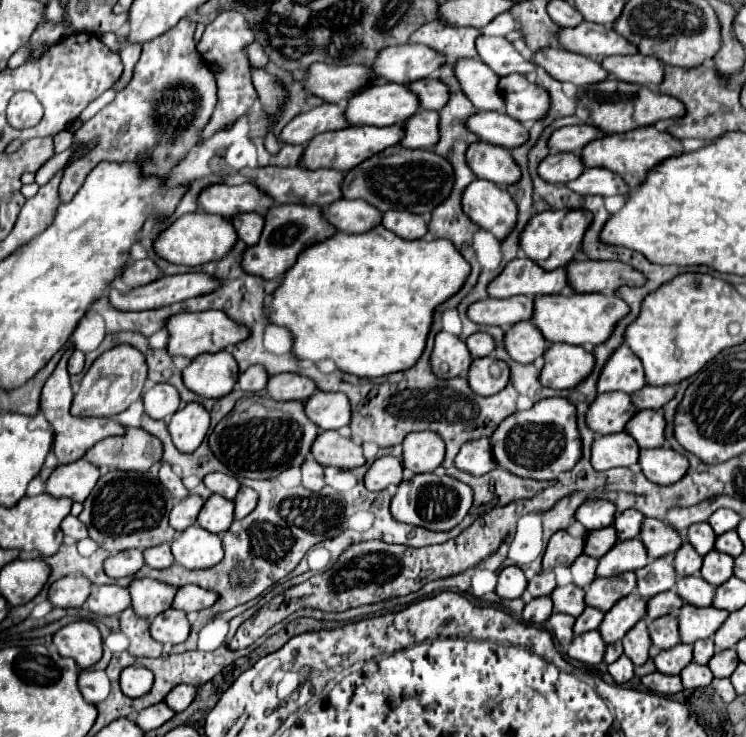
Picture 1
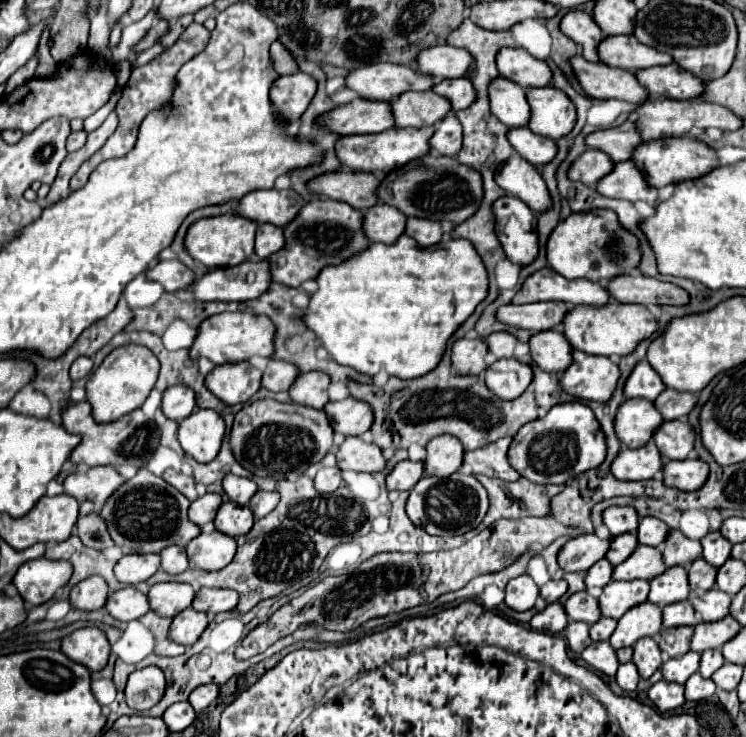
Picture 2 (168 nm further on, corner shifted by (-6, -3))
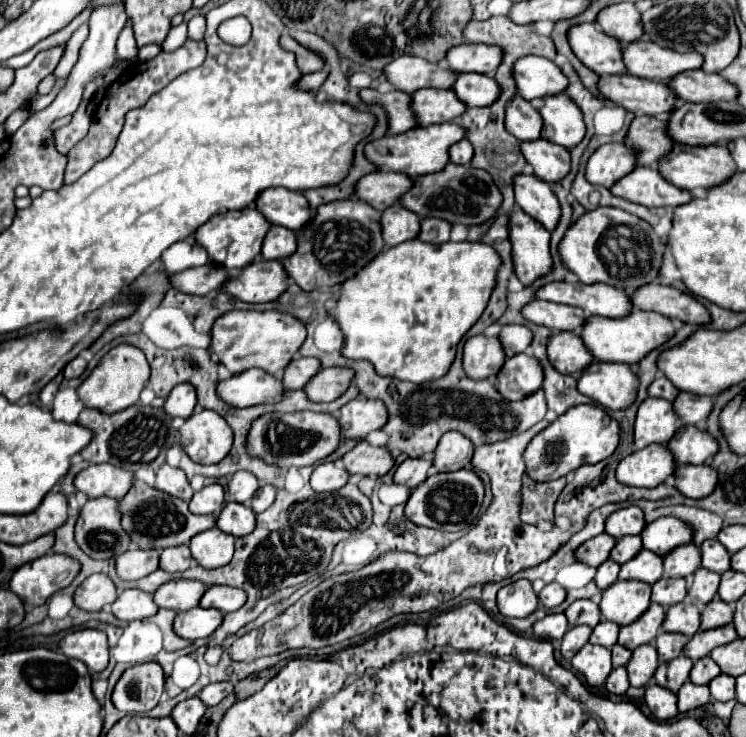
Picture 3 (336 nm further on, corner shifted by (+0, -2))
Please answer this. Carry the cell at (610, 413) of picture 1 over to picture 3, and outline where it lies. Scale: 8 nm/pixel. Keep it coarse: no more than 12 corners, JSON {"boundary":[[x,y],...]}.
{"boundary":[[646,398],[634,448],[668,444],[682,428],[672,402]]}

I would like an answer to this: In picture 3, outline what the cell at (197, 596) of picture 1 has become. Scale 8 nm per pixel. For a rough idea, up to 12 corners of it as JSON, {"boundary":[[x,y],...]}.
{"boundary":[[210,586],[200,606],[224,614],[246,604],[246,594],[234,586]]}

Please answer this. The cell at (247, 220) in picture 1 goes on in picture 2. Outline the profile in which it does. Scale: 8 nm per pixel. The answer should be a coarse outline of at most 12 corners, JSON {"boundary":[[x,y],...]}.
{"boundary":[[258,225],[256,255],[266,259],[282,249],[282,227]]}

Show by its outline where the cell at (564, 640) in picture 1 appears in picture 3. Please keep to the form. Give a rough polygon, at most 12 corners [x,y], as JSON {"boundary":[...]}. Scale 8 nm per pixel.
{"boundary":[[574,626],[562,638],[562,656],[572,660],[592,628]]}

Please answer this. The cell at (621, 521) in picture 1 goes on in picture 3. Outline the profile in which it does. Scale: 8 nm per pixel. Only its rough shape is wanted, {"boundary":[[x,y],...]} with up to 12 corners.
{"boundary":[[674,516],[642,532],[644,548],[666,556],[692,544],[694,528]]}

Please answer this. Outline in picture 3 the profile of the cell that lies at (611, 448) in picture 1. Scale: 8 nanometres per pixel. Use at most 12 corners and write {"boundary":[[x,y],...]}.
{"boundary":[[662,444],[636,450],[618,464],[628,486],[656,488],[676,472]]}

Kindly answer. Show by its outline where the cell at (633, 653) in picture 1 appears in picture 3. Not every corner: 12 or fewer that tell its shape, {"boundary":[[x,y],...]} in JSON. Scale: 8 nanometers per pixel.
{"boundary":[[652,644],[636,648],[628,666],[630,686],[646,686],[658,668]]}

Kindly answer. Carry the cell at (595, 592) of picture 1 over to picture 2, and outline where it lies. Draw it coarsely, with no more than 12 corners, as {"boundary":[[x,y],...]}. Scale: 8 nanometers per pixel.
{"boundary":[[610,581],[602,615],[620,619],[646,601],[646,581]]}

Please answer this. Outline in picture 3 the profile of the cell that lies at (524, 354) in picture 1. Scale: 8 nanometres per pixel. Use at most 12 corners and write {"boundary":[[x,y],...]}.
{"boundary":[[576,332],[548,340],[548,358],[562,374],[580,374],[594,362]]}

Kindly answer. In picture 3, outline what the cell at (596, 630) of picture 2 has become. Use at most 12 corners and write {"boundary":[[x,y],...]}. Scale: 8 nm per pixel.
{"boundary":[[602,622],[592,630],[590,644],[612,648],[620,626]]}

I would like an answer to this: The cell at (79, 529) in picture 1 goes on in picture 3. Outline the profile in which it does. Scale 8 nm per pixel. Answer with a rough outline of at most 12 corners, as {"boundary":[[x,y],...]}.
{"boundary":[[116,498],[80,510],[76,544],[96,560],[132,544]]}

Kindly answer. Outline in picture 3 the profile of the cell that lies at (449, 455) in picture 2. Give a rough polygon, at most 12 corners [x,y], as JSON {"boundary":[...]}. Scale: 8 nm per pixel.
{"boundary":[[448,432],[436,448],[434,468],[456,472],[470,466],[474,444]]}

